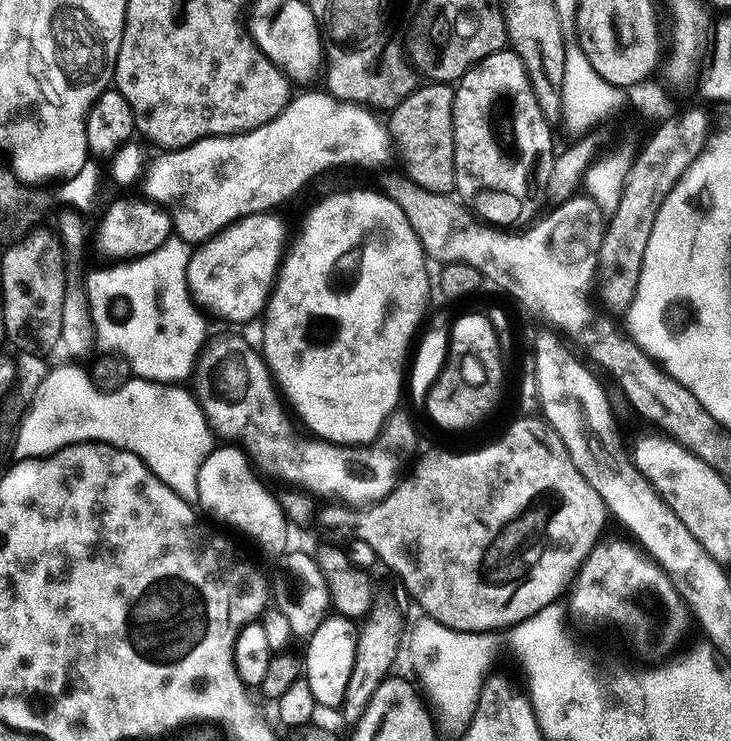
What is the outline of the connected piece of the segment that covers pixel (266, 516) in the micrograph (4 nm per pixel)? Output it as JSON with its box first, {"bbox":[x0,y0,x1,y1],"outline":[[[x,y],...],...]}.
{"bbox":[197,446,290,553],"outline":[[[216,446],[202,463],[197,478],[199,507],[204,507],[214,519],[237,528],[244,536],[249,536],[262,551],[283,553],[289,547],[290,525],[282,514],[279,499],[275,495],[271,496],[263,482],[252,473],[253,465],[250,463],[249,453],[243,447],[235,447]]]}

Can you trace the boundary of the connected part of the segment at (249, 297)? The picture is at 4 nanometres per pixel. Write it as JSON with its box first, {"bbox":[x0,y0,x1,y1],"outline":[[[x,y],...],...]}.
{"bbox":[188,211,289,324],"outline":[[[275,211],[259,212],[243,216],[224,228],[218,235],[212,236],[193,251],[188,263],[188,288],[192,298],[205,313],[213,312],[232,324],[244,324],[261,315],[268,307],[268,297],[272,295],[282,261],[286,256],[286,245],[289,243],[288,228],[284,220]]]}

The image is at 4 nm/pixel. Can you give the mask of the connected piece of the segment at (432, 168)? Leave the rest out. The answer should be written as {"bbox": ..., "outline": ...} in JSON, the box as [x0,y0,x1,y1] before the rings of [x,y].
{"bbox":[386,82,456,193],"outline":[[[424,82],[392,109],[386,120],[395,151],[408,162],[411,179],[431,192],[451,193],[456,187],[454,170],[454,126],[452,111],[456,97],[451,83]]]}

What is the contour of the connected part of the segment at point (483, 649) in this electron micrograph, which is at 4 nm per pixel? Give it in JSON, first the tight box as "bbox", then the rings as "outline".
{"bbox":[406,615,493,717],"outline":[[[425,615],[419,619],[413,628],[411,625],[406,648],[412,651],[412,664],[420,675],[422,688],[424,683],[423,691],[432,695],[433,702],[446,715],[471,717],[476,708],[476,699],[480,696],[480,688],[490,672],[488,667],[492,664],[493,637],[486,632],[455,632]]]}

